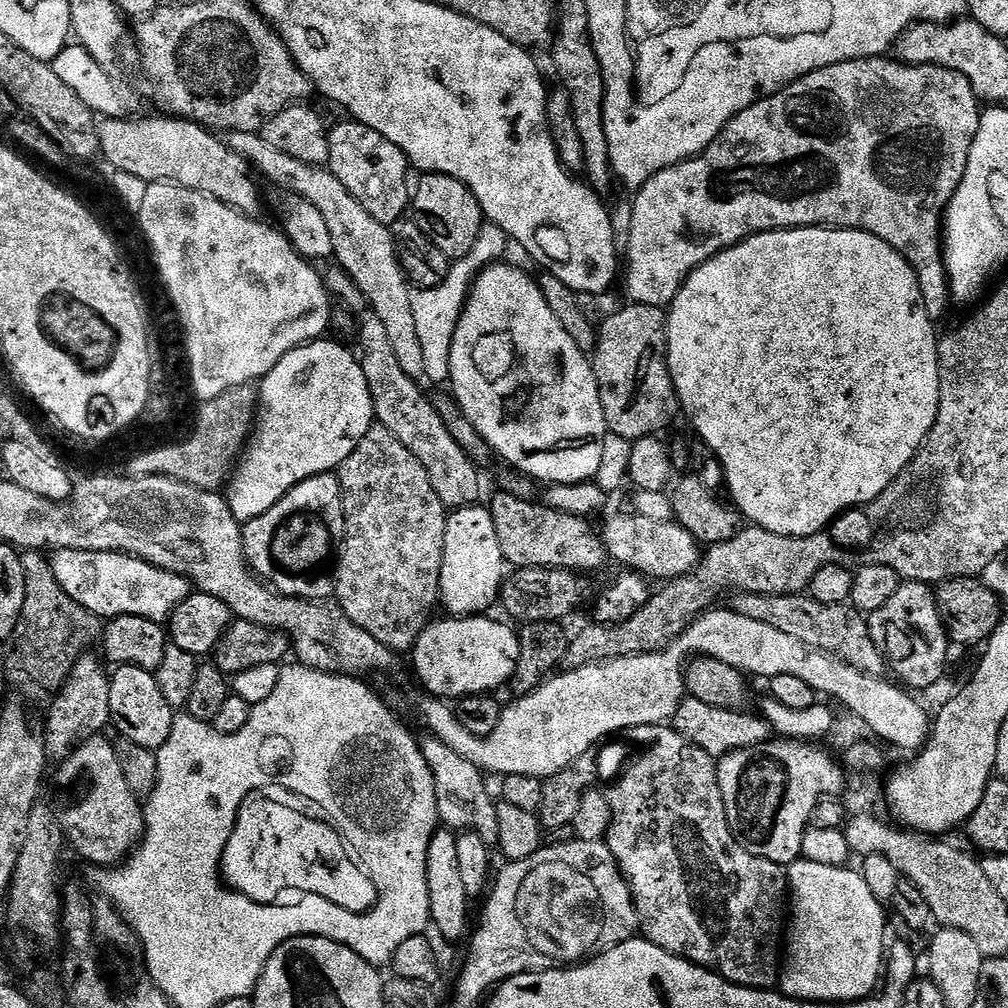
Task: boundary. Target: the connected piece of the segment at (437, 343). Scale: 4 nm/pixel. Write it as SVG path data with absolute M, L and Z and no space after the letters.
M485 221L479 228L474 245L460 260L449 265L447 277L437 287L413 287L410 294L410 306L413 307L414 322L417 323L417 333L424 353L425 377L434 382L447 383L450 378L449 360L450 348L453 346L454 331L464 312L475 279L489 265L501 261L510 245L510 237L500 226Z

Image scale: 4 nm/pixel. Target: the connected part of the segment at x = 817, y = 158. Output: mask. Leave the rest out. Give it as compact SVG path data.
M882 55L866 56L861 60L844 60L834 66L826 66L822 70L814 70L810 74L800 76L793 84L788 84L771 96L757 100L749 108L738 113L720 131L716 141L705 152L670 166L647 180L635 193L636 198L631 201L633 226L630 229L630 248L626 257L628 269L625 272L623 269L622 272L624 288L628 291L627 299L633 304L667 309L695 268L702 266L725 248L732 248L750 236L757 236L760 232L775 232L786 228L852 228L856 232L869 232L882 238L882 242L894 246L894 250L898 250L907 258L920 280L922 302L926 306L929 318L934 322L940 322L948 312L948 304L953 303L952 291L948 285L948 267L944 264L942 225L948 203L954 198L966 174L970 146L974 146L974 138L978 134L982 104L976 91L961 72L937 64L906 64L896 58L888 59L887 55Z

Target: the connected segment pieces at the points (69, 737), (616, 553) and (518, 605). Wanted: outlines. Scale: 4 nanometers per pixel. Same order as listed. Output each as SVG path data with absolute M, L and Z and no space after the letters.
M92 654L81 656L74 666L71 676L59 692L55 693L52 709L48 712L48 729L43 729L44 751L47 759L59 762L71 754L73 748L82 740L89 740L91 736L101 735L109 727L110 714L110 672L103 663L92 657Z
M637 514L612 516L602 524L604 549L613 561L624 564L625 569L643 572L653 581L671 582L680 576L687 576L696 569L702 555L702 545L675 519L655 520Z
M518 568L505 579L503 588L498 597L499 607L504 607L514 619L520 620L521 625L533 624L534 622L564 622L571 614L572 608L576 608L588 596L587 575L571 572L568 568Z

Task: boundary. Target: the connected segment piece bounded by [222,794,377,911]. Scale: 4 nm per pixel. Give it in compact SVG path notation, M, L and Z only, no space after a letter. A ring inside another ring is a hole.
M267 795L255 797L252 824L237 822L230 834L230 842L226 842L222 865L225 885L259 904L272 900L286 887L298 886L332 896L332 900L345 908L369 911L376 904L377 887L354 859L345 841L344 844L340 841L335 832L337 829L331 823L323 824L288 804L267 800L264 796ZM352 880L360 880L360 884L352 884Z

